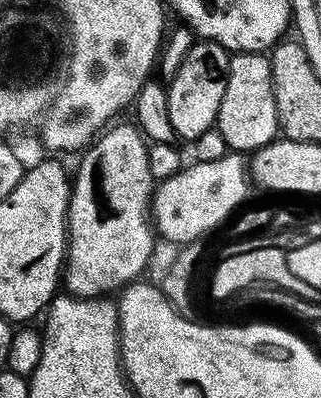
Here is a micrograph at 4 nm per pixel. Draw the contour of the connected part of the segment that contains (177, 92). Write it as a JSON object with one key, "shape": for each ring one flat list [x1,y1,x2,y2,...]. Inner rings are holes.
{"shape":[[198,40,191,47,187,59,183,59,183,67,168,82,167,90,167,111,171,117,171,127,175,127,178,138,186,139,193,143,197,137,203,135,207,130,214,128,219,107,223,103,223,91,225,90,225,74,229,71,230,52,222,45,217,45,214,41]]}

